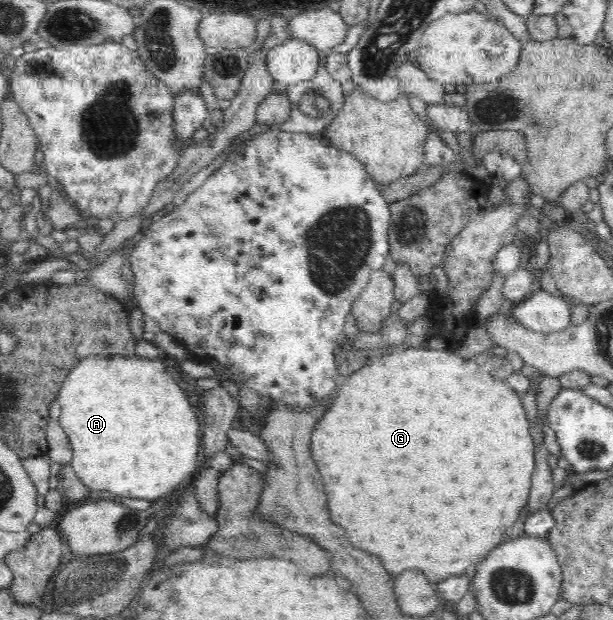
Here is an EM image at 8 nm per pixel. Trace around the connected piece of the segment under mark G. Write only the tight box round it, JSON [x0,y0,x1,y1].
[310,349,534,582]

